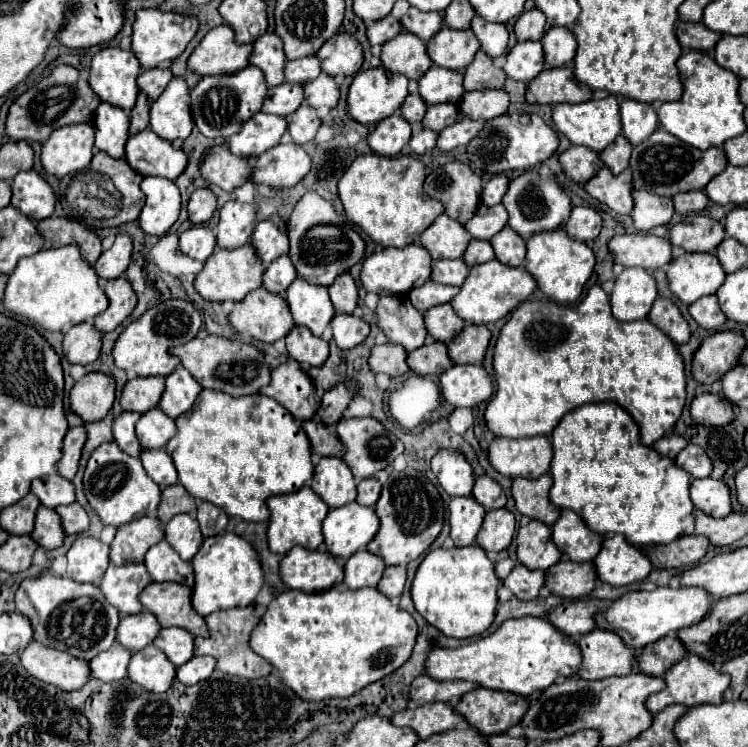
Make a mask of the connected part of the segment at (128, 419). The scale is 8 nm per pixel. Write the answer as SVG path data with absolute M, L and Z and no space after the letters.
M122 413L120 417L114 419L114 425L112 425L114 441L118 443L118 447L134 457L138 457L142 453L140 443L134 433L134 425L138 419L140 419L140 413Z

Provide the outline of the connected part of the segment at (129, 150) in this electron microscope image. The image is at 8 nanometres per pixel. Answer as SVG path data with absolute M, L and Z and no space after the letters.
M144 129L128 139L124 159L144 177L156 175L166 179L176 179L188 163L182 149L176 149L170 141L156 137L150 129Z

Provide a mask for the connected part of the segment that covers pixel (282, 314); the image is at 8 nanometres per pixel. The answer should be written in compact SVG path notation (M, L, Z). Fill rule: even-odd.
M264 287L248 293L244 301L236 303L228 315L228 323L236 333L262 343L274 343L286 337L294 327L284 299L276 293L268 293Z

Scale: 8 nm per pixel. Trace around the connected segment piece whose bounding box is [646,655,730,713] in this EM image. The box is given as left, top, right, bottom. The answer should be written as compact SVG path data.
M686 655L682 661L678 661L676 665L672 665L666 675L666 689L660 693L654 693L646 699L646 707L650 713L658 713L660 709L666 709L668 705L676 705L682 703L686 707L694 707L694 705L702 705L702 703L712 703L712 705L720 705L724 699L724 691L730 685L730 677L722 671L718 671L710 661L704 661L698 655Z

